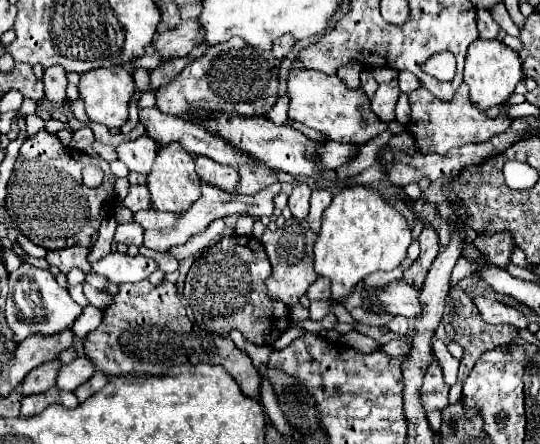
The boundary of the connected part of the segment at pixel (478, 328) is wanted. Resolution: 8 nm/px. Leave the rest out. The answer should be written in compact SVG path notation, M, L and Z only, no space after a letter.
M459 286L449 290L447 304L445 304L445 314L443 314L443 324L445 324L447 338L451 342L457 342L463 348L463 358L461 358L461 366L459 366L459 374L457 374L457 382L461 382L461 384L467 380L467 374L471 372L473 364L477 362L477 358L483 352L493 350L493 348L501 348L501 346L509 346L517 338L517 328L513 328L513 326L507 326L507 324L499 324L499 326L485 324L481 320L479 312L475 310L473 300Z

